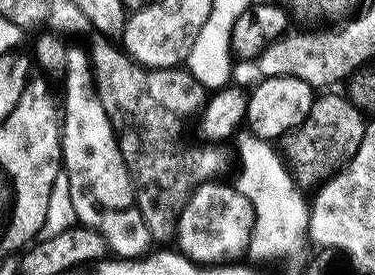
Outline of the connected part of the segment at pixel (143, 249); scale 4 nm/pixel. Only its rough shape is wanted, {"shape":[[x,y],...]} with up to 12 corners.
{"shape":[[67,48],[61,164],[78,222],[150,252],[88,52]]}

